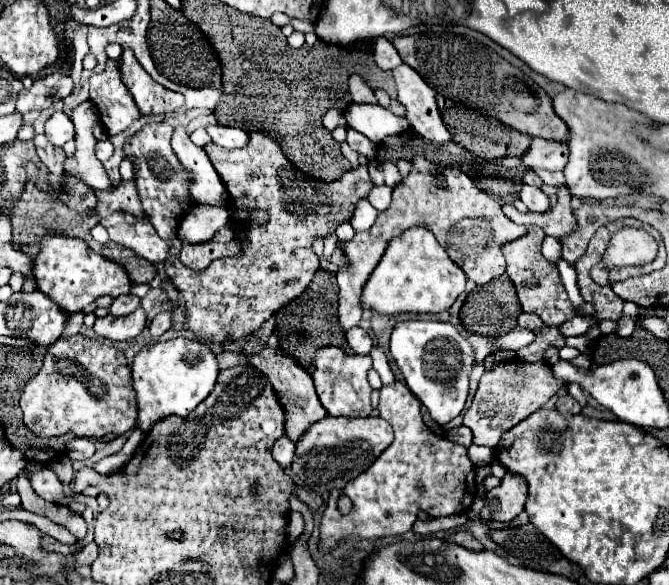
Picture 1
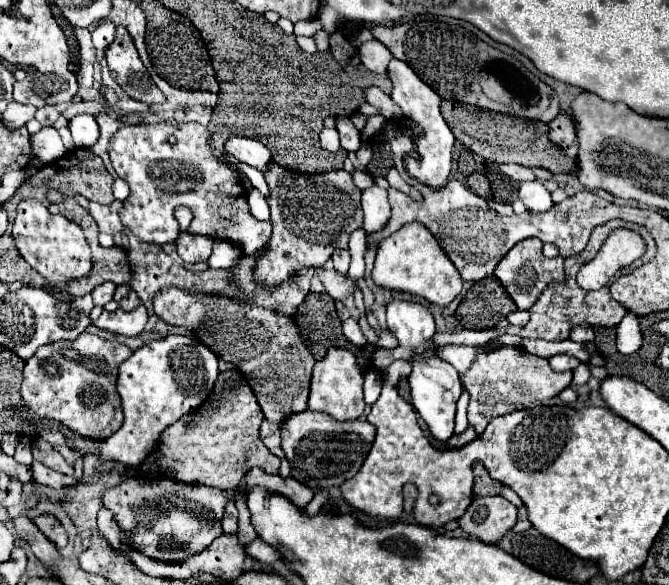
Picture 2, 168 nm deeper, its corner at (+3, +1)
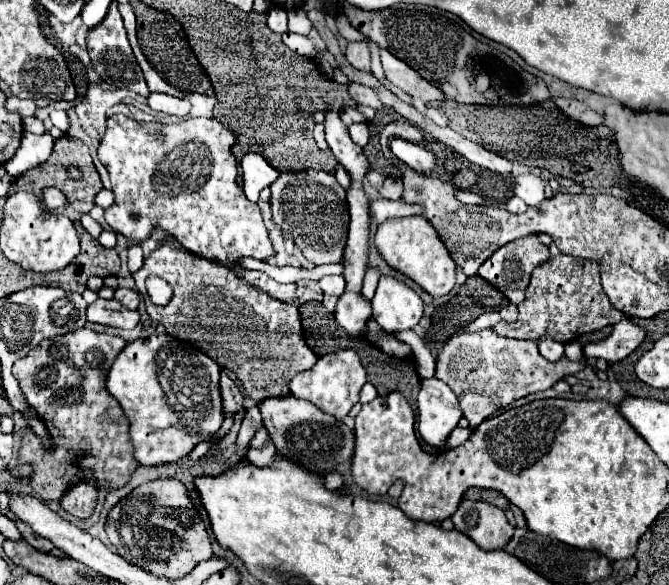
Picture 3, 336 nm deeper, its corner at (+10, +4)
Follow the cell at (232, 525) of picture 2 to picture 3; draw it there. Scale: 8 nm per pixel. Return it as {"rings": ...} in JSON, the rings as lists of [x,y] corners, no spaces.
{"rings":[[[250,407],[246,409],[244,413],[244,419],[242,419],[242,427],[240,427],[240,433],[238,433],[238,447],[246,447],[250,443],[250,439],[254,437],[254,433],[262,427],[262,417],[260,417],[260,411],[258,407]]]}

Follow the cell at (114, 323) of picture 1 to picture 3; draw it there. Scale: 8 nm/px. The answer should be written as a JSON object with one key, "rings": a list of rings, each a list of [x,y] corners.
{"rings":[[[96,299],[92,305],[88,305],[88,321],[120,327],[120,329],[134,329],[138,325],[138,311],[130,311],[122,307],[116,299]]]}

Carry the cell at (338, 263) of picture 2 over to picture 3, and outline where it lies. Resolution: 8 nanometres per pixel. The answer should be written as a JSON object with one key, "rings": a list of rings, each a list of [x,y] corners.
{"rings":[[[328,275],[319,280],[320,289],[324,294],[340,297],[344,293],[345,281],[342,275]]]}

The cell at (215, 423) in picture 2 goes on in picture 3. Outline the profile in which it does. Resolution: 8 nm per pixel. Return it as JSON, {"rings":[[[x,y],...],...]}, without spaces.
{"rings":[[[222,373],[222,377],[220,377],[220,391],[222,391],[226,417],[232,413],[242,413],[242,393],[226,373]]]}

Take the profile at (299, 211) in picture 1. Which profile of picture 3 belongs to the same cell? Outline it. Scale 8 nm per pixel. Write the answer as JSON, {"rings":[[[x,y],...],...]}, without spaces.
{"rings":[[[298,171],[298,173],[282,173],[272,189],[272,217],[284,235],[292,237],[302,255],[312,265],[340,263],[346,247],[348,235],[348,203],[346,191],[336,181],[334,173],[326,171]]]}

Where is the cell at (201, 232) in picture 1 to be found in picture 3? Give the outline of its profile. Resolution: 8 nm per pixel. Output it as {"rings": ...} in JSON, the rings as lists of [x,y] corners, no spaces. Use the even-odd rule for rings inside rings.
{"rings":[[[166,243],[145,259],[143,268],[134,273],[134,281],[138,293],[144,297],[148,315],[164,325],[168,335],[194,345],[220,367],[234,371],[246,395],[256,403],[266,397],[288,395],[290,379],[308,371],[318,361],[302,339],[298,305],[274,299],[218,263],[194,257]],[[148,275],[164,277],[172,285],[174,299],[166,307],[156,307],[150,301],[144,287]]]}

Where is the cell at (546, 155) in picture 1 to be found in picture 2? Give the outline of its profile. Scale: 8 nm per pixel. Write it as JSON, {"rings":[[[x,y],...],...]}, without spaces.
{"rings":[[[561,112],[551,122],[551,128],[549,128],[549,140],[557,142],[557,146],[561,146],[561,150],[567,150],[575,140],[575,132],[573,132],[575,126],[573,126],[573,122],[569,118],[571,116],[567,116],[567,112]]]}

